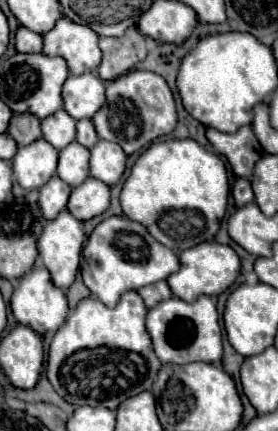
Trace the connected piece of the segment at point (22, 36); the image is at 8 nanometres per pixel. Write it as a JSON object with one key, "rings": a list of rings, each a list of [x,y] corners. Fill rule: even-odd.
{"rings":[[[20,27],[16,31],[16,51],[18,53],[40,53],[42,51],[42,35]]]}

